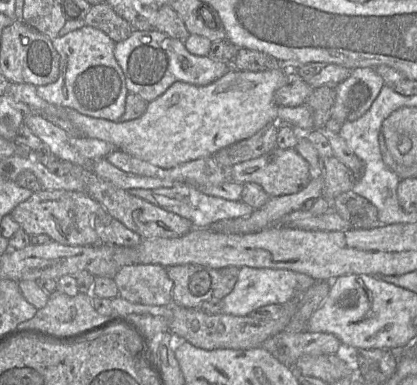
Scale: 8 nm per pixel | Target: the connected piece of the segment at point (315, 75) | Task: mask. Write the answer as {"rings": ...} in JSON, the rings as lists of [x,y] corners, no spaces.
{"rings":[[[310,62],[300,65],[297,73],[316,89],[323,85],[337,86],[349,77],[351,70],[333,63]]]}

